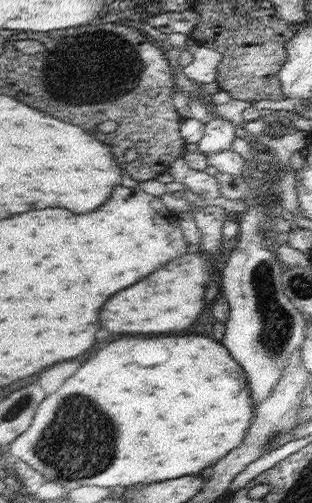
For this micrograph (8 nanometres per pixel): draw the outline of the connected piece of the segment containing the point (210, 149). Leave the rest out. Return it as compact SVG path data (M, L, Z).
M214 118L206 123L206 133L203 140L199 142L203 153L223 152L233 148L233 142L237 140L238 126L232 120L225 118Z

